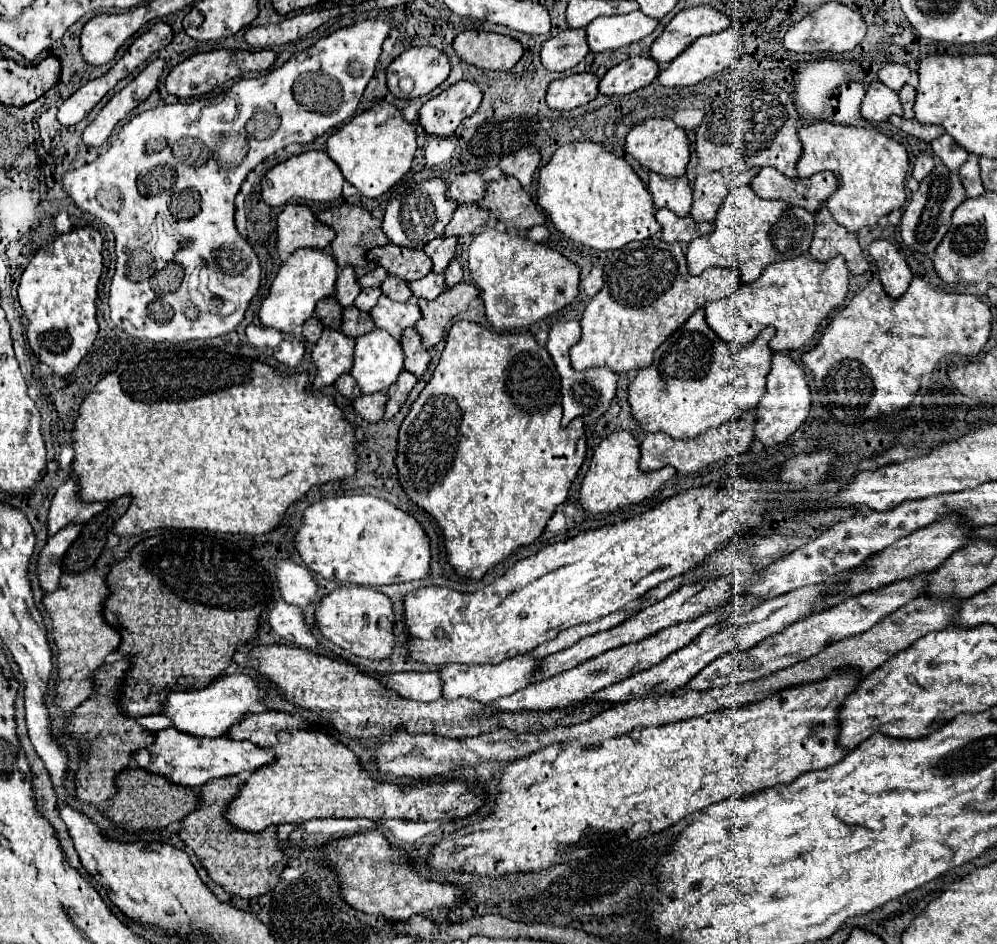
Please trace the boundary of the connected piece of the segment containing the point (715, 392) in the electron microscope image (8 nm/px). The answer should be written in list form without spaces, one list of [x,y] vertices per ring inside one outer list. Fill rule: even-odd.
[[[704,308],[696,310],[692,318],[686,320],[670,338],[666,338],[656,350],[650,366],[638,370],[636,378],[628,386],[628,402],[632,416],[646,432],[666,432],[674,438],[696,438],[708,428],[720,426],[730,418],[740,418],[746,410],[754,410],[762,396],[766,394],[766,374],[770,372],[772,350],[768,342],[774,338],[776,328],[766,326],[754,342],[744,348],[738,348],[722,338],[706,324]]]

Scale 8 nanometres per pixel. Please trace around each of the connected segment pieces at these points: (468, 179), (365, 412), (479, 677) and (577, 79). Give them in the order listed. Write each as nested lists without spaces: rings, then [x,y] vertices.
[[[464,172],[458,174],[456,180],[448,186],[448,196],[458,204],[466,202],[480,202],[486,194],[486,182],[480,172]]]
[[[362,394],[354,400],[354,410],[368,422],[378,422],[384,418],[388,396],[382,394]]]
[[[516,654],[512,658],[506,658],[504,662],[498,664],[448,664],[444,668],[440,668],[440,676],[442,676],[442,688],[444,688],[444,698],[456,700],[460,696],[466,696],[470,700],[478,700],[478,702],[494,702],[498,698],[510,696],[520,688],[526,688],[530,684],[534,684],[536,674],[540,672],[540,658],[534,658],[532,654]]]
[[[572,74],[550,82],[546,102],[554,110],[572,110],[598,96],[598,78],[594,74]]]

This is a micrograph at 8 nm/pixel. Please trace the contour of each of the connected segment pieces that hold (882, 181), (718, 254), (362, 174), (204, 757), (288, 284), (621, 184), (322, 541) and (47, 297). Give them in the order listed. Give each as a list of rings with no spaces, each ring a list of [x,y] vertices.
[[[814,122],[804,126],[800,128],[798,138],[804,146],[802,160],[798,162],[798,176],[806,178],[822,170],[832,170],[838,178],[838,188],[828,198],[828,210],[840,226],[850,232],[858,232],[862,226],[876,224],[880,216],[898,210],[904,204],[908,152],[900,142],[878,130],[830,122]]]
[[[740,186],[726,194],[716,214],[714,230],[688,244],[688,270],[692,274],[702,274],[710,266],[728,266],[740,270],[740,280],[748,284],[762,274],[766,264],[808,254],[812,234],[814,216],[808,210],[784,200],[758,198],[750,186]]]
[[[376,104],[370,110],[354,116],[338,132],[334,132],[328,138],[326,146],[328,156],[338,164],[346,180],[354,184],[360,194],[378,198],[410,170],[416,152],[416,126],[406,122],[396,106]]]
[[[164,728],[156,732],[156,740],[152,746],[138,750],[134,760],[140,768],[152,770],[152,774],[162,774],[170,778],[170,782],[178,782],[182,786],[204,786],[214,778],[224,778],[232,774],[240,774],[246,770],[258,770],[274,760],[274,752],[270,748],[254,746],[248,740],[232,740],[228,736],[206,738],[206,736],[190,736],[176,728]]]
[[[300,248],[298,252],[290,254],[282,262],[282,266],[270,286],[270,292],[268,292],[266,300],[262,302],[262,308],[260,308],[262,324],[268,328],[276,328],[284,334],[292,332],[296,326],[302,326],[314,314],[316,302],[334,292],[336,276],[338,276],[338,264],[332,258],[332,254],[326,250]]]
[[[572,142],[554,152],[550,162],[540,168],[538,204],[548,212],[556,230],[560,230],[566,238],[596,250],[616,250],[632,240],[650,238],[660,230],[654,218],[656,210],[652,196],[640,176],[624,158],[618,158],[594,142]]]
[[[338,496],[316,502],[304,512],[302,528],[296,534],[296,548],[310,570],[318,572],[322,578],[344,584],[402,584],[422,580],[430,574],[430,538],[422,530],[422,524],[392,502],[376,496]]]
[[[74,228],[60,234],[48,248],[40,248],[26,266],[26,276],[20,278],[18,300],[28,318],[28,342],[56,374],[70,374],[96,340],[96,286],[102,274],[102,244],[96,228]]]

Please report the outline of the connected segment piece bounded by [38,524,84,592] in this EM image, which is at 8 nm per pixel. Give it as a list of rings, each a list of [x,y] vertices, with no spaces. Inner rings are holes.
[[[72,524],[62,528],[58,534],[54,534],[46,546],[40,552],[38,558],[38,574],[40,574],[40,584],[46,592],[52,592],[54,588],[60,586],[60,576],[62,576],[62,558],[72,546],[72,542],[80,536],[84,524]]]

